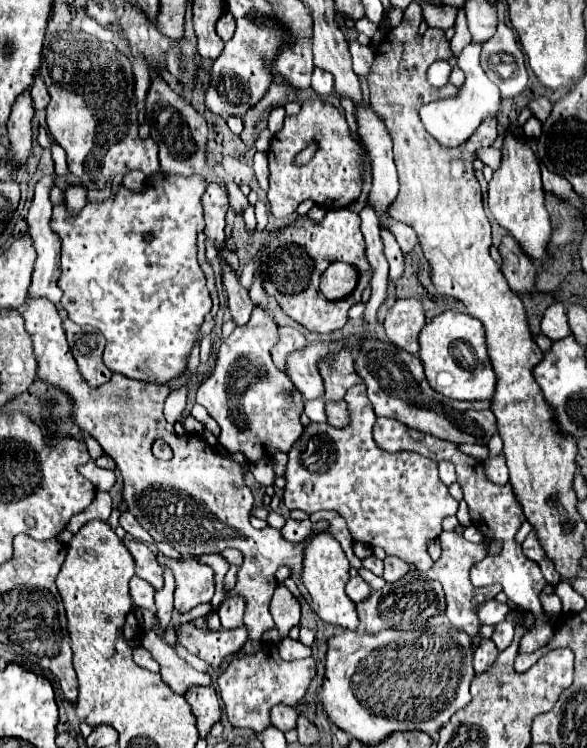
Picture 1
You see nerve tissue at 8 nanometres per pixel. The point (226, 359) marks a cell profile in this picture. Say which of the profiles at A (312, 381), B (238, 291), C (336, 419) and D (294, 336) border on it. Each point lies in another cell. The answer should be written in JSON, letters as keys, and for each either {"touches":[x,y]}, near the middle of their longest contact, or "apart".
{"A":{"touches":[294,385]},"B":{"touches":[249,318]},"C":"apart","D":{"touches":[274,347]}}

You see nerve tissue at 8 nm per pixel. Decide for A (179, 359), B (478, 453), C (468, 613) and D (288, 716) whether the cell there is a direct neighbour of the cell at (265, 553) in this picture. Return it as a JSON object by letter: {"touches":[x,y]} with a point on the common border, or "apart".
{"A":{"touches":[139,380]},"B":"apart","C":"apart","D":"apart"}

